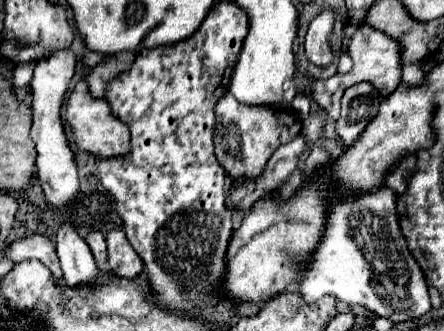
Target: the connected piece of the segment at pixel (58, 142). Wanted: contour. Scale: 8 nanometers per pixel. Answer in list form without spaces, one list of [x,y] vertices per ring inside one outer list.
[[[67,48],[67,50],[59,50],[59,52],[39,60],[35,64],[35,74],[31,80],[31,88],[33,88],[31,138],[37,146],[37,178],[43,186],[49,208],[55,214],[65,212],[71,206],[71,200],[79,192],[77,162],[75,162],[75,154],[69,146],[69,140],[65,136],[65,128],[63,128],[63,120],[61,120],[61,106],[63,106],[65,92],[69,88],[73,74],[75,74],[75,54]]]

